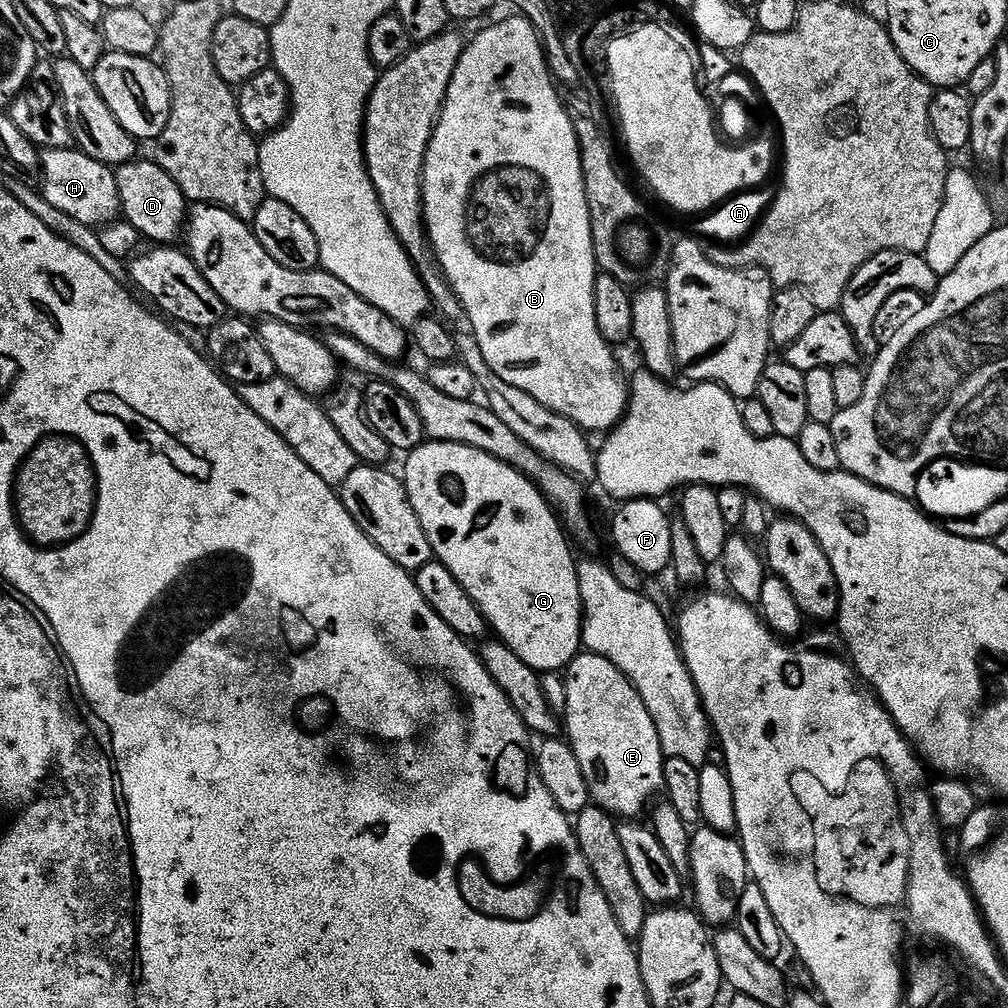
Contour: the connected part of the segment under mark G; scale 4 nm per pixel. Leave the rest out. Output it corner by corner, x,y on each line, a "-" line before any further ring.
425,439
417,448
413,448
411,452
407,453
403,460
404,489
410,498
410,506
414,506
414,514
418,514
418,522
422,522
422,530
426,530
426,538
430,538
433,557
440,560
442,566
446,566
446,570
450,570
450,574
454,574
454,578
458,578
458,582
462,582
462,590
466,590
466,594
470,594
470,598
474,598
478,610
482,610
482,614
488,619
489,629
506,646
510,646
510,650
514,650
514,654
518,654
518,658
522,658
522,662
526,662
526,666
536,669
539,673
563,669
582,648
580,638
582,605
576,577
577,557
572,556
572,548
568,545
567,538
564,537
565,529
562,527
562,521
552,505
548,503
543,492
514,466
462,442

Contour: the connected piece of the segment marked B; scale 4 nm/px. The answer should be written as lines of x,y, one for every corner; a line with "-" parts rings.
512,15
514,16
508,16
497,24
486,25
481,32
473,34
472,40
470,36
454,66
454,74
450,74
450,83
446,86
444,101
436,116
436,124
432,127
430,142
426,146
422,162
420,210
424,221
424,235
434,263
440,269
440,275
463,306
466,320
472,323
470,335
478,342
478,350
482,350
482,358
486,358
486,366
490,366
492,373
502,378
502,382
510,382
510,386
526,390
530,398
538,398
542,406
570,418
582,430
589,433
596,432
599,428
608,430
624,412
628,390
625,377
620,377
620,372
616,369
616,360
612,357
613,345
607,344
602,338
598,322
594,318
594,282
598,269
590,238
590,214
582,182
580,143
564,109
561,93
556,93
558,88
548,71
540,36
527,17

